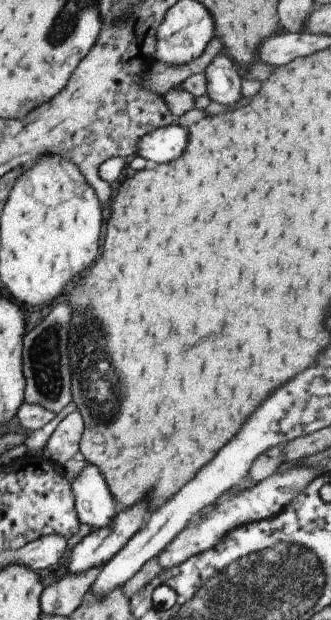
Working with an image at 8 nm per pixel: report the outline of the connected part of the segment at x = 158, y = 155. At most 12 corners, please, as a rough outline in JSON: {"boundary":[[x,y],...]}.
{"boundary":[[180,125],[140,137],[136,154],[156,164],[172,162],[186,148]]}

